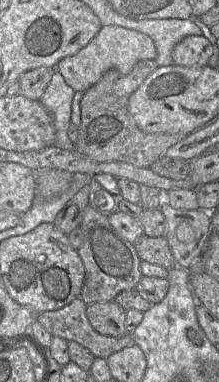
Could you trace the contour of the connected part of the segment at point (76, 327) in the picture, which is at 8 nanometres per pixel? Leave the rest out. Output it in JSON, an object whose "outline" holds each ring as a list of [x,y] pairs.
{"outline":[[[77,297],[66,306],[44,311],[36,320],[52,335],[75,341],[95,357],[107,359],[111,354],[135,344],[132,334],[115,338],[98,333],[86,316],[87,305]]]}

